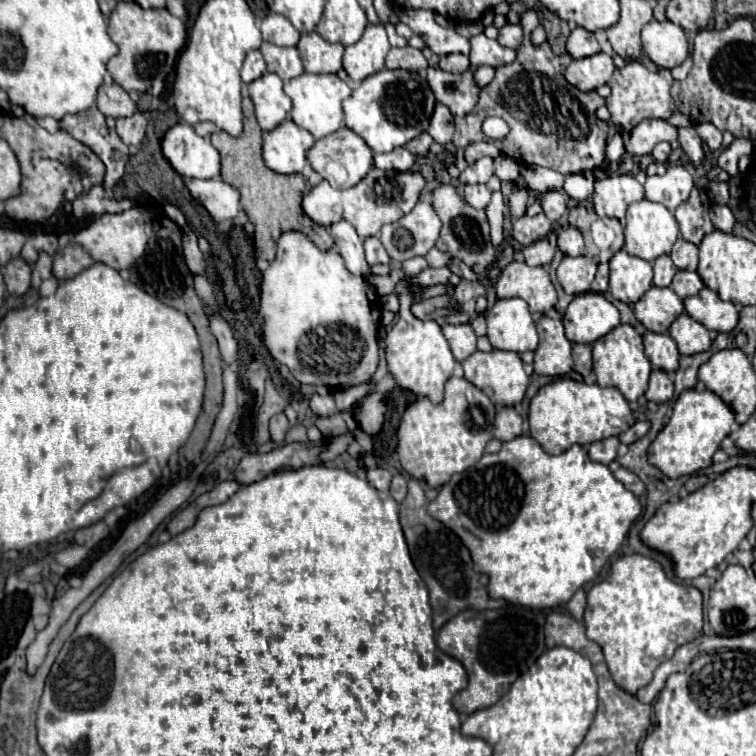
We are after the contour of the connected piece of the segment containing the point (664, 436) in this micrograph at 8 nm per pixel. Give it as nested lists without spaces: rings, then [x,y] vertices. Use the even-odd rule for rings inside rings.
[[[704,387],[686,389],[674,403],[668,425],[652,441],[648,449],[648,461],[672,479],[706,469],[712,465],[712,457],[718,451],[724,437],[730,435],[732,425],[734,425],[734,411],[716,393]]]

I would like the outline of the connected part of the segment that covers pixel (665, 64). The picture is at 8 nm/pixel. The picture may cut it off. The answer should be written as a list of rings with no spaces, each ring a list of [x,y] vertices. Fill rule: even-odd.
[[[650,21],[642,29],[642,47],[646,55],[662,69],[674,69],[684,63],[690,53],[690,43],[684,29],[670,21]]]

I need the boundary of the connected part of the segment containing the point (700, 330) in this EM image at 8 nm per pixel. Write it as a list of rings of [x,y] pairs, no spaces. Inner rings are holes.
[[[682,313],[670,327],[670,337],[676,341],[680,355],[696,355],[696,353],[704,353],[710,349],[712,345],[712,335],[710,331],[694,321],[692,317],[688,317],[686,313]]]

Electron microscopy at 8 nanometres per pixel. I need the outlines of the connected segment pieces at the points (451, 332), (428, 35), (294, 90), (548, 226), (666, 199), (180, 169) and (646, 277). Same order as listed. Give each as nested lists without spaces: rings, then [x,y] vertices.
[[[470,323],[458,325],[458,327],[444,325],[442,333],[448,339],[456,361],[464,361],[464,357],[468,357],[468,353],[476,351],[476,335],[474,335]]]
[[[404,9],[398,11],[400,21],[406,23],[418,37],[424,39],[424,43],[436,53],[436,55],[448,55],[448,53],[470,53],[470,43],[466,37],[460,37],[456,33],[456,27],[442,27],[436,23],[432,11],[414,11]]]
[[[304,73],[296,79],[290,79],[284,83],[286,95],[292,99],[292,121],[300,125],[302,129],[310,131],[316,139],[326,137],[336,133],[344,125],[344,111],[342,111],[342,101],[350,97],[352,89],[338,77],[338,75],[312,75]]]
[[[540,213],[536,217],[520,217],[514,221],[514,231],[512,237],[520,243],[520,245],[532,245],[540,239],[544,239],[548,233],[552,231],[552,221]]]
[[[668,165],[666,175],[648,177],[644,183],[646,199],[662,203],[670,211],[682,205],[694,187],[694,179],[682,165]]]
[[[174,125],[162,139],[164,157],[184,179],[220,177],[220,155],[210,141],[196,135],[190,125]]]
[[[620,249],[610,259],[610,295],[622,303],[636,303],[652,287],[652,263]]]

